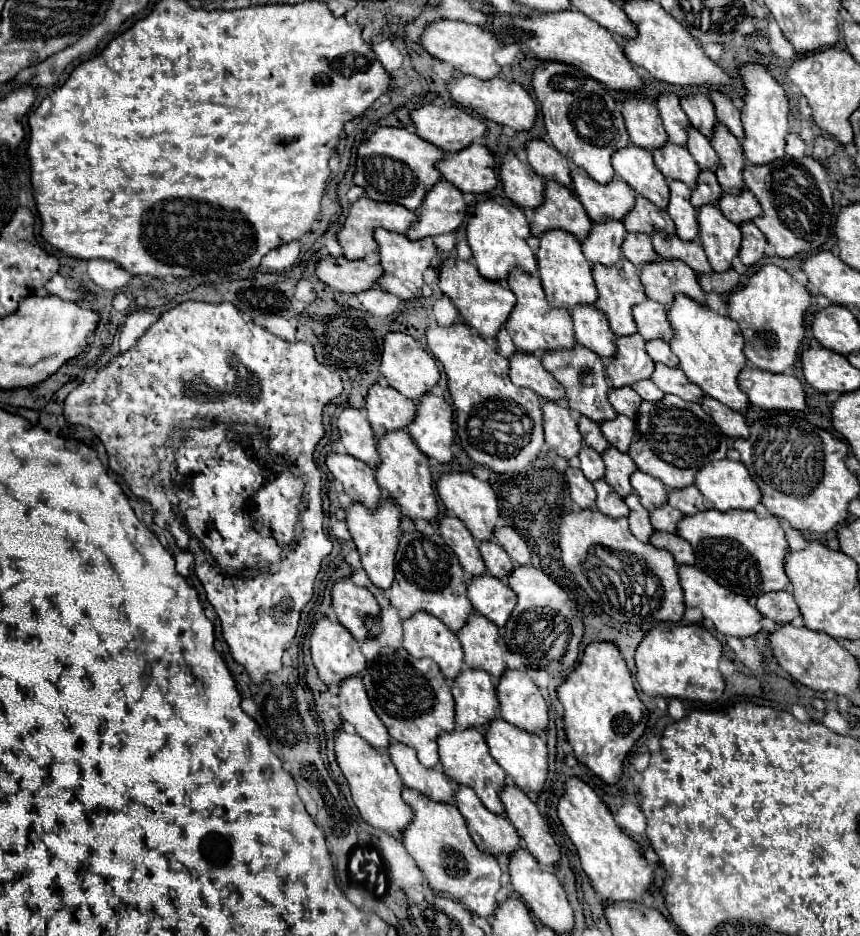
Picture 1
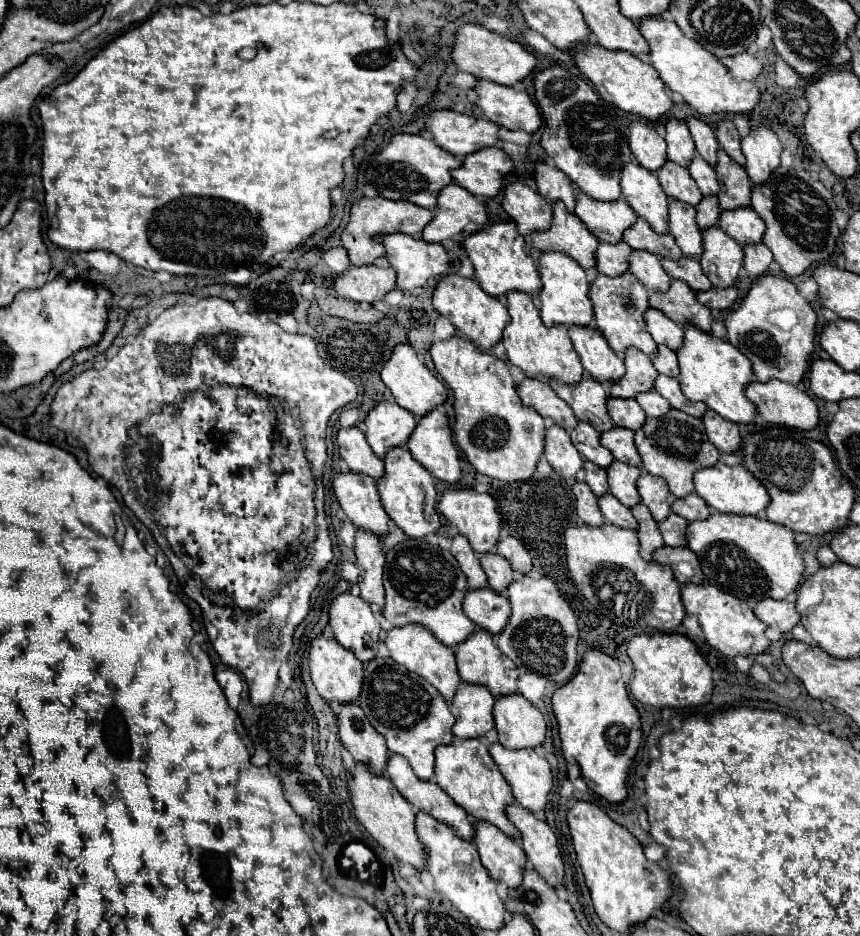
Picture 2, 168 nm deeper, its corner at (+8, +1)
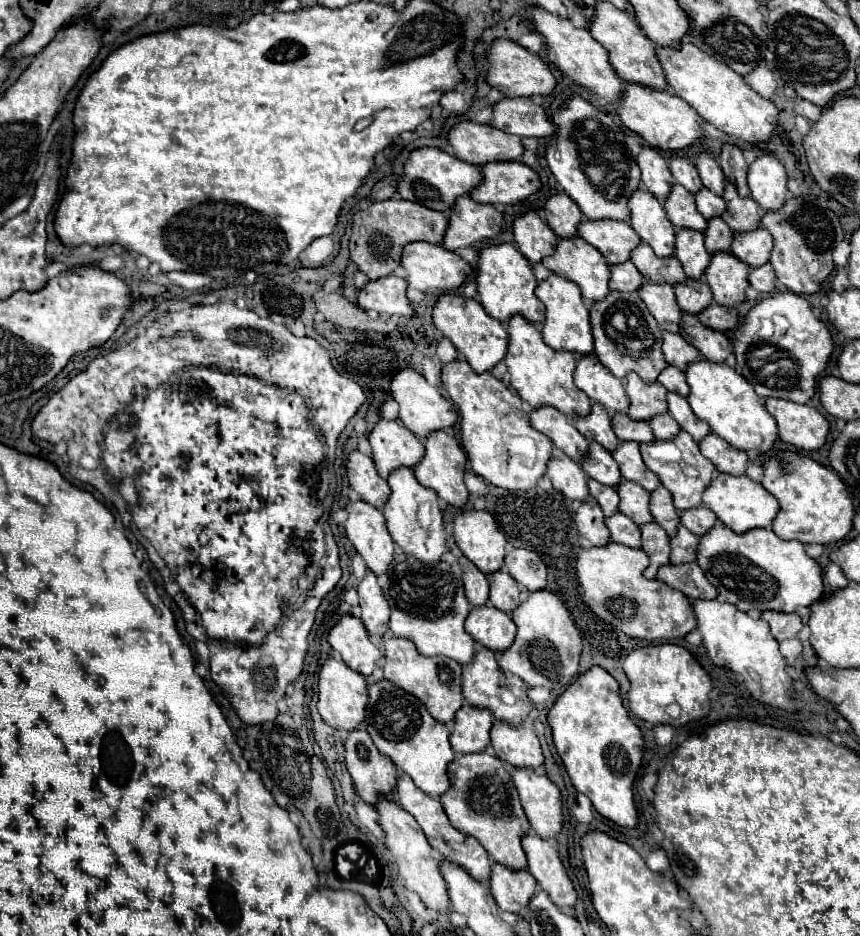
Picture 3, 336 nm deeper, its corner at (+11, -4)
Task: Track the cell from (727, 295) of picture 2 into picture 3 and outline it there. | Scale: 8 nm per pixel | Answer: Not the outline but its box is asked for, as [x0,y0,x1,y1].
[698,303,738,331]

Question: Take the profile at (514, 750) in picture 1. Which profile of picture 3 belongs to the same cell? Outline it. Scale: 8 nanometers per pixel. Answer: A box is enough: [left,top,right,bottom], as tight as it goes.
[512,769,564,839]

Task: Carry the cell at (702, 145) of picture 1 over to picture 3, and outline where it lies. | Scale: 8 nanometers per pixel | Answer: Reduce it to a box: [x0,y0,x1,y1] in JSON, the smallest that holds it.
[696,189,726,219]

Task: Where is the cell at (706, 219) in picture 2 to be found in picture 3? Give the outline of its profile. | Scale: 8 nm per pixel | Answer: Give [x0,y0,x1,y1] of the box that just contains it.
[704,219,732,255]

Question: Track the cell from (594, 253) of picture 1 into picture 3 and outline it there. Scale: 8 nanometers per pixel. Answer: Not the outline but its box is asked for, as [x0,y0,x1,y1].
[610,261,644,293]

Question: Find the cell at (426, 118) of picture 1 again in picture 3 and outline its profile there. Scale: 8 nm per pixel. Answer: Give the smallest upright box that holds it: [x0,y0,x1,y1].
[448,121,524,165]

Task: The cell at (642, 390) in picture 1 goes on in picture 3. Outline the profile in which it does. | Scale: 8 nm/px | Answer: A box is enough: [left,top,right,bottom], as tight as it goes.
[650,413,682,441]

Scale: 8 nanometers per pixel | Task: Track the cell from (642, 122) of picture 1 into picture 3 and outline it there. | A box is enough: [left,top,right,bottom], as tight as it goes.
[638,147,674,201]

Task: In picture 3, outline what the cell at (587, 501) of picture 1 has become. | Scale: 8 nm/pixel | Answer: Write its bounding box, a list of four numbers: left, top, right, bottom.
[576,499,610,547]

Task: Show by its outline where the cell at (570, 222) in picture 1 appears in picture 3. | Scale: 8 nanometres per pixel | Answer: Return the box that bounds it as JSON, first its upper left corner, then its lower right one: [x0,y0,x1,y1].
[542,237,610,303]

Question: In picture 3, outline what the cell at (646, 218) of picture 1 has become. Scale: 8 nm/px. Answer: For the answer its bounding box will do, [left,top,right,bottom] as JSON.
[632,243,688,285]

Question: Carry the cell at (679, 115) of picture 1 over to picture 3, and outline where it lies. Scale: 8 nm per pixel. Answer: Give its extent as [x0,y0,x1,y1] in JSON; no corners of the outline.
[670,157,702,193]

